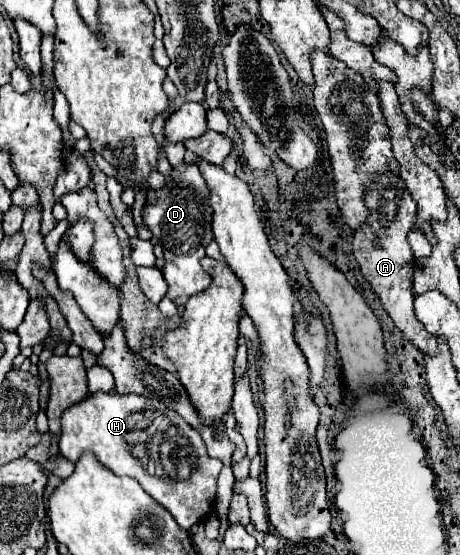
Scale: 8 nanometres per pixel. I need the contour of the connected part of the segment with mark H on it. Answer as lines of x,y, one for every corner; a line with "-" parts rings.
115,391
89,393
83,401
75,403
71,409
63,411
59,451
71,463
77,463
77,459
85,451
91,451
105,467
113,469
113,473
137,479
141,483
141,487
145,491
149,491
149,495
155,501
159,501
185,531
189,531
197,523
203,523
207,519
207,515
211,513
213,503
215,503
217,477
223,467
221,461
213,461
207,455
207,449
205,449
205,443
203,443
199,431
193,429
189,423
185,423
169,407
165,407
165,403
151,401
143,395
133,395
133,393
119,395

